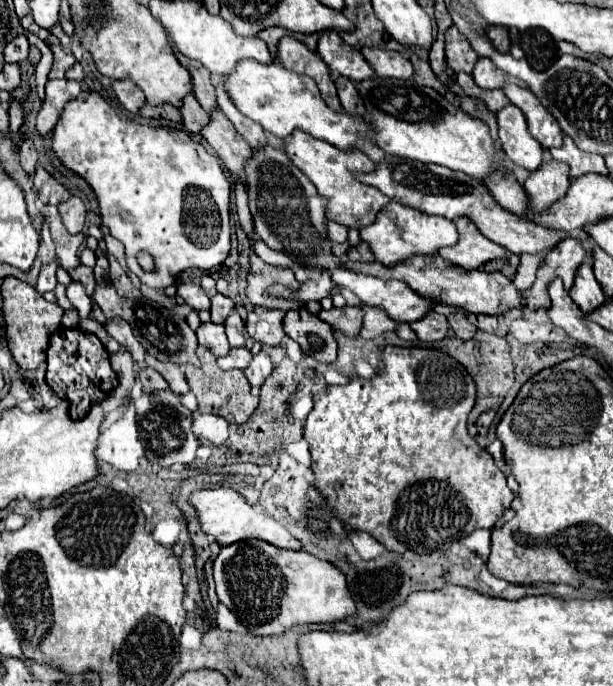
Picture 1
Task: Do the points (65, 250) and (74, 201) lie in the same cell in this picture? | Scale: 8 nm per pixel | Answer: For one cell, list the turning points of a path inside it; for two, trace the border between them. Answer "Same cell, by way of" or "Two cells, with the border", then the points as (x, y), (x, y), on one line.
Two cells, with the border (58, 205), (58, 210), (60, 211), (62, 222), (66, 225), (68, 232), (70, 232), (70, 234), (79, 234), (85, 232)

